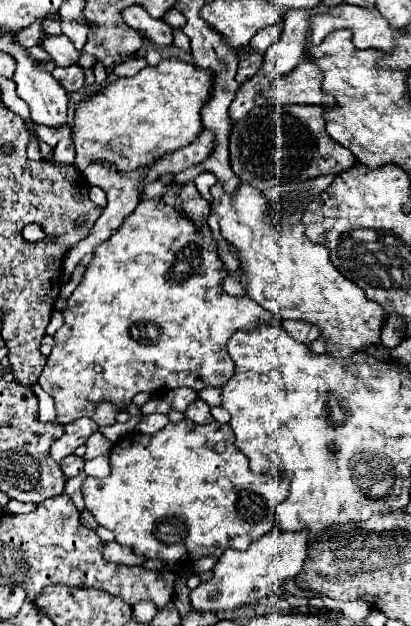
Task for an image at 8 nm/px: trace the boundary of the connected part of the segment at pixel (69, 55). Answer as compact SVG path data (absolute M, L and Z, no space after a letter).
M45 35L39 41L39 47L43 47L47 51L47 55L53 59L53 63L61 65L61 67L69 67L71 63L75 63L79 59L79 51L73 47L73 43L65 35L59 35L59 37Z

